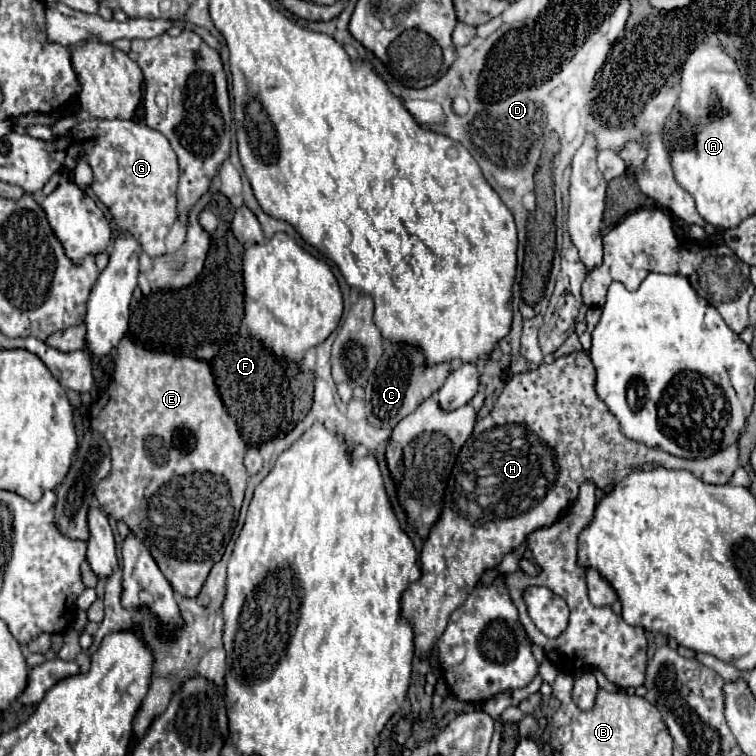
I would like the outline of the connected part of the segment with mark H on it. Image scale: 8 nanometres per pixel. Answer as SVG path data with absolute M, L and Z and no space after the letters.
M587 352L567 354L557 358L553 364L541 364L531 372L515 374L503 388L491 414L475 424L471 438L461 448L445 490L441 516L433 524L421 550L421 578L403 592L401 614L413 626L415 654L425 656L435 646L435 640L443 634L451 612L467 600L467 594L471 594L487 568L497 568L501 558L517 548L527 534L553 524L563 514L569 502L577 496L583 480L595 482L599 490L611 490L611 486L621 482L631 470L653 470L659 466L669 470L689 470L707 484L727 484L739 468L739 446L727 446L709 458L683 460L627 438L619 430L617 418L595 394L595 368Z

